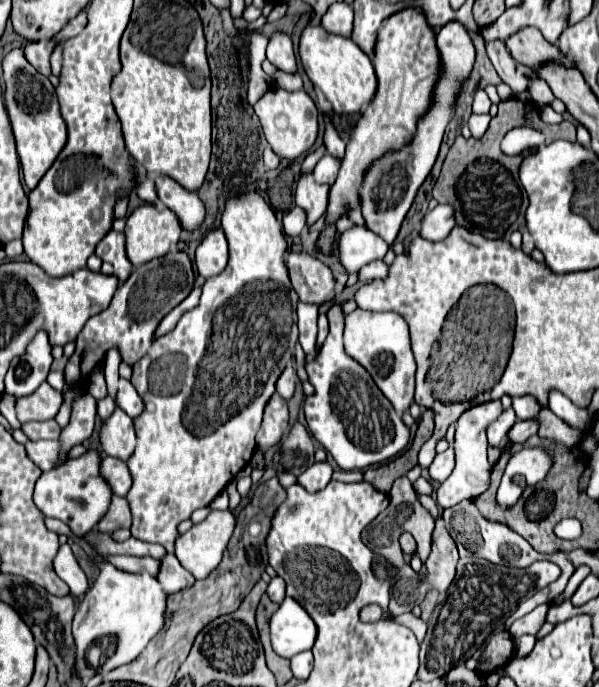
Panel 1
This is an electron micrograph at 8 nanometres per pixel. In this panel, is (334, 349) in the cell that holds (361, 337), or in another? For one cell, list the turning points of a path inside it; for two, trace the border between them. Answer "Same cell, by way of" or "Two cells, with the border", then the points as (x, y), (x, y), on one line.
Two cells, with the border (345, 317), (343, 333), (345, 351), (370, 373), (376, 386), (392, 403), (395, 410)

